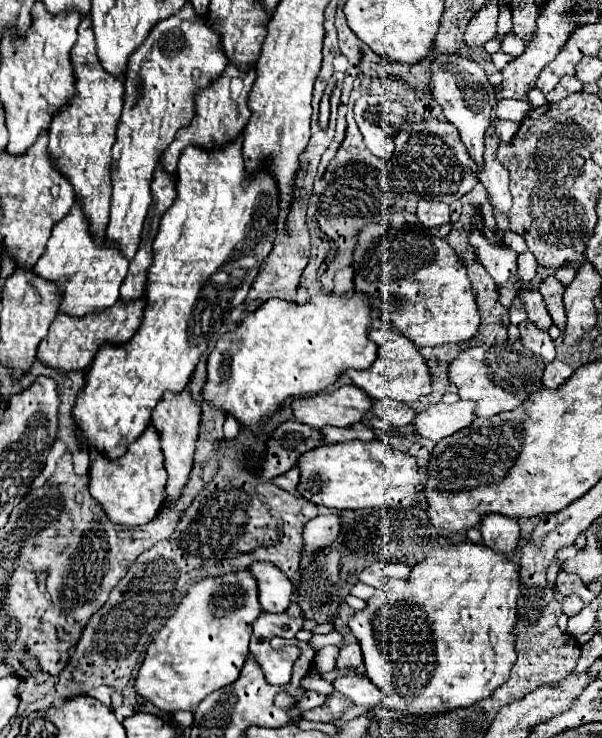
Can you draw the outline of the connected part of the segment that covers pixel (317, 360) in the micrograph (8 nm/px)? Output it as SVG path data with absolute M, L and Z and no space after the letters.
M326 291L326 293L318 293L314 299L306 301L306 303L292 303L292 301L284 301L284 299L268 299L266 303L262 303L256 311L248 313L246 319L242 323L238 323L238 327L234 331L228 331L224 333L212 353L208 355L208 381L206 381L206 387L202 389L202 397L204 401L208 401L210 405L214 405L216 409L222 409L224 413L228 415L234 415L242 427L250 427L254 433L260 429L260 419L262 417L270 417L272 413L276 413L278 405L284 403L286 399L290 397L308 397L308 395L316 395L316 391L322 391L324 387L328 387L332 383L332 377L338 377L342 371L346 369L368 369L374 359L378 357L378 347L376 343L368 337L370 331L372 331L372 313L376 311L376 305L372 303L372 297L370 295L364 295L362 291L352 291L350 295L336 295L332 291Z

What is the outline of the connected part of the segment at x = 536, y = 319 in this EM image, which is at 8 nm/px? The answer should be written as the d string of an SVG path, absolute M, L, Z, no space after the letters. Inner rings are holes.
M530 289L530 291L522 291L520 293L520 299L524 303L524 309L528 313L528 319L540 329L540 331L548 331L550 325L552 325L552 319L550 319L550 313L546 311L546 305L544 305L544 299L542 295L536 291L536 289Z

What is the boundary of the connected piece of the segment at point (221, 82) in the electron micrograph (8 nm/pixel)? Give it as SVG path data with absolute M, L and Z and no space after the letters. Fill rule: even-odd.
M228 63L218 79L214 79L208 87L202 87L202 89L198 89L194 93L194 117L192 117L190 125L182 127L176 133L174 141L170 143L170 147L164 151L162 161L166 165L166 171L174 171L174 167L178 165L178 155L180 155L180 151L182 151L182 147L186 143L194 143L194 139L222 139L222 135L230 135L230 139L234 139L234 135L238 135L238 131L244 129L244 125L250 119L248 91L250 91L254 79L256 79L256 69L254 67L242 71L234 63ZM234 77L240 77L244 81L244 89L240 89L236 99L232 97L232 87L230 87Z

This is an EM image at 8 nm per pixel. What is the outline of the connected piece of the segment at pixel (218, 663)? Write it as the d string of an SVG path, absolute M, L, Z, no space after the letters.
M248 571L208 577L190 587L146 651L134 689L160 711L196 711L202 699L234 683L248 655L252 621L260 615L258 589Z

